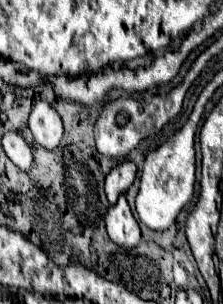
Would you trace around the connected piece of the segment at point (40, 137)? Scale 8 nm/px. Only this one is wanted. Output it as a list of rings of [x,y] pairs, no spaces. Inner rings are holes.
[[[45,100],[35,104],[35,108],[29,116],[29,130],[35,138],[35,142],[47,150],[59,148],[59,144],[63,140],[63,132],[65,132],[61,116]]]

